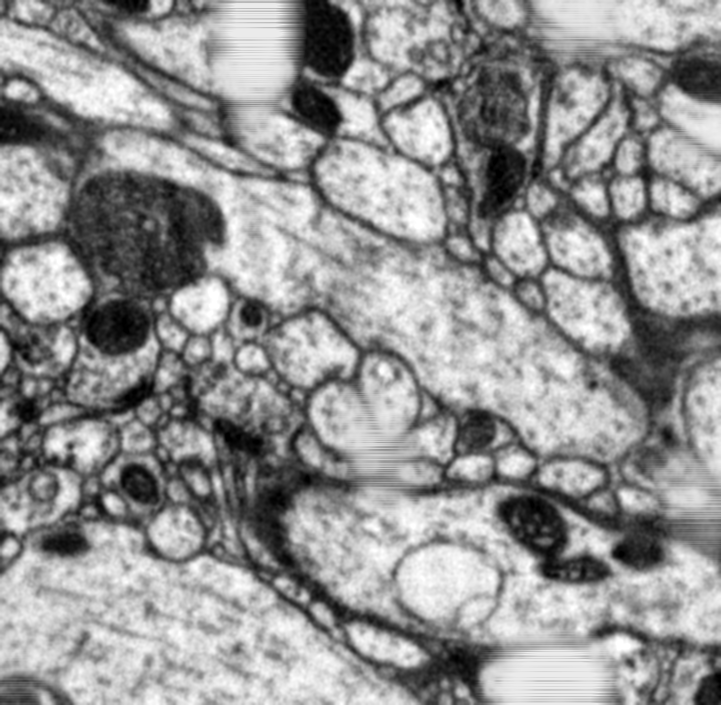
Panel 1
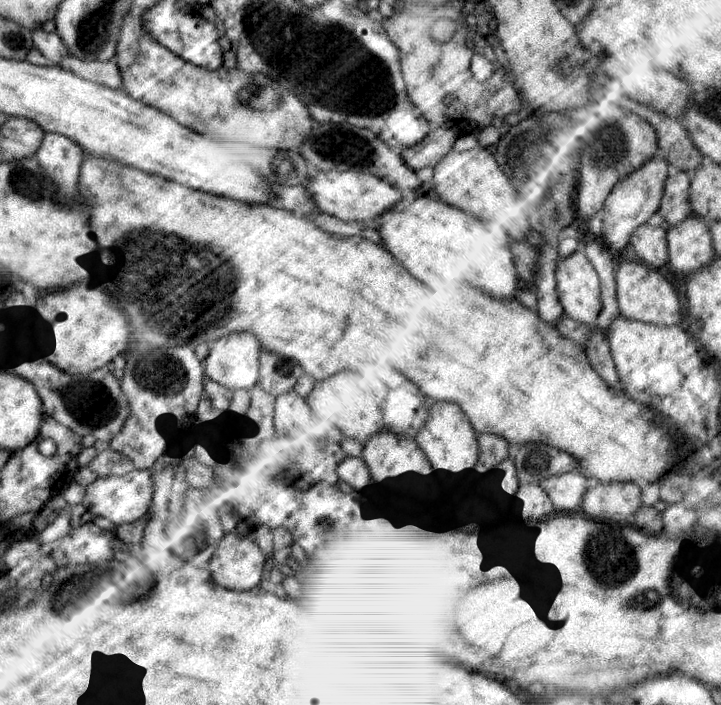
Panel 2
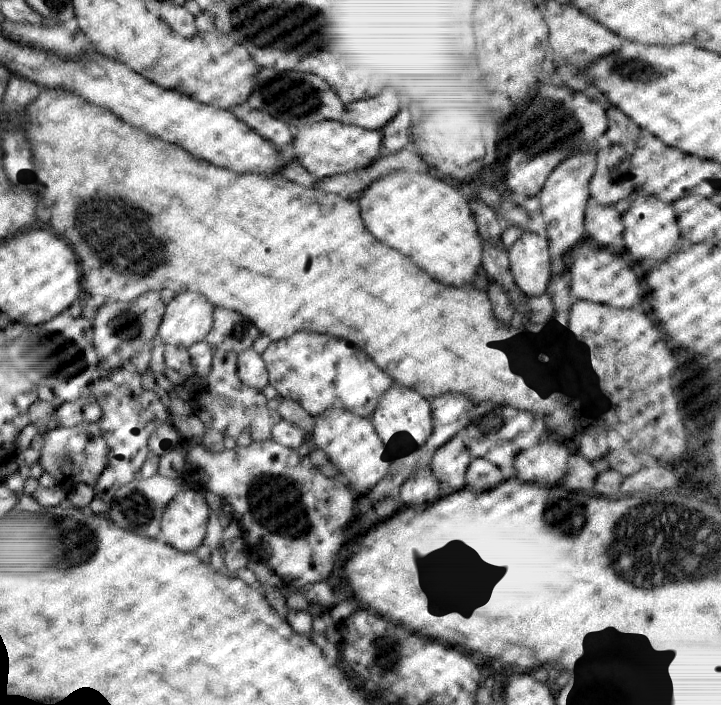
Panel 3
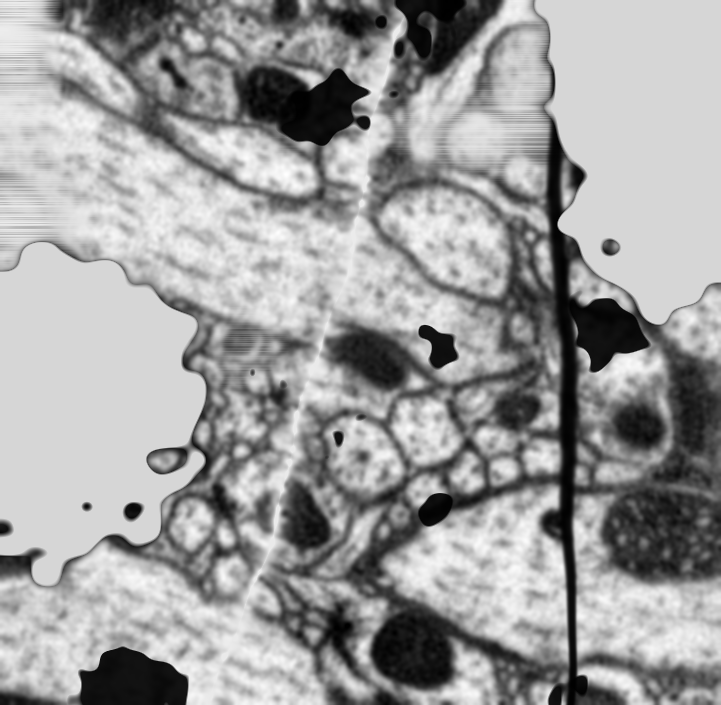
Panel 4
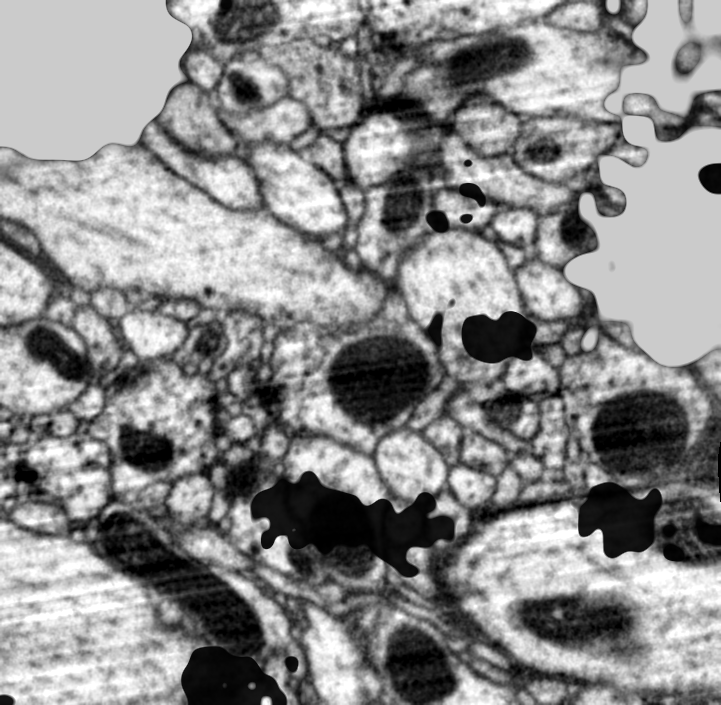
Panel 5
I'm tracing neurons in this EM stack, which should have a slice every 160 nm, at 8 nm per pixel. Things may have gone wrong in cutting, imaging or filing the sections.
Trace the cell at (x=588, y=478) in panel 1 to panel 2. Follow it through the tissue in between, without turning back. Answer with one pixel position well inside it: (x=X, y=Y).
(x=615, y=503)

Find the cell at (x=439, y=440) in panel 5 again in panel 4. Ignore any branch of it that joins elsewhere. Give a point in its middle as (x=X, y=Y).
(x=490, y=440)

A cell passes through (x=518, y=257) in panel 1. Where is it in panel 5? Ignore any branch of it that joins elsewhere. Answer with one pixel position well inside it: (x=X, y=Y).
(x=550, y=294)

